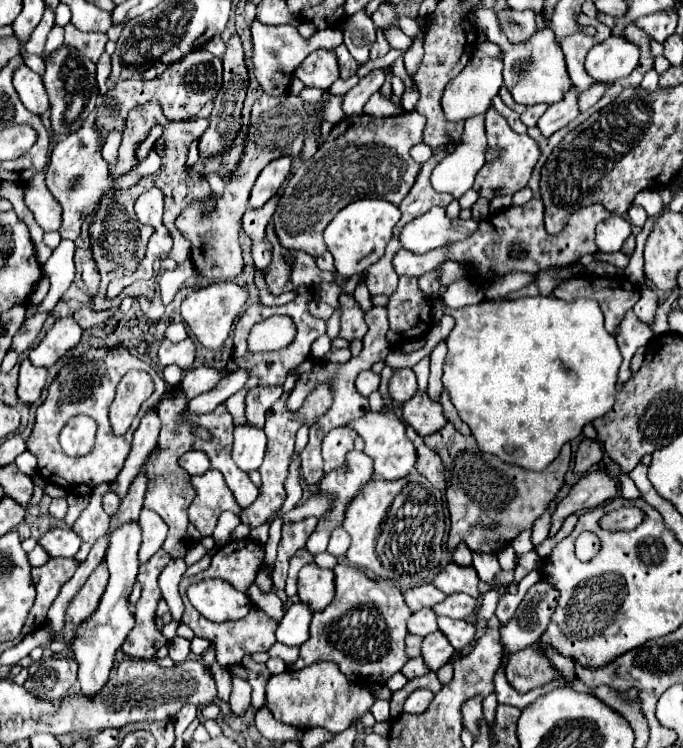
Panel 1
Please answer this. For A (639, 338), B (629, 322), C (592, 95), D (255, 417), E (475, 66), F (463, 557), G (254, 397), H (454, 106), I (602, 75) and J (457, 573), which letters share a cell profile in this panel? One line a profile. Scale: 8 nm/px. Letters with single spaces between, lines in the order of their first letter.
A B
C
D G
E H
F
I
J

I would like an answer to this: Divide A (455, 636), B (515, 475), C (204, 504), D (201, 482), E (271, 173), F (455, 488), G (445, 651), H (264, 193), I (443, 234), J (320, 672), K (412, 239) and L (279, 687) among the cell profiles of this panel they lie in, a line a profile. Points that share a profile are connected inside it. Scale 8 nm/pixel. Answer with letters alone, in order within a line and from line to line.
A
B F
C D
E H
G
I K
J L

